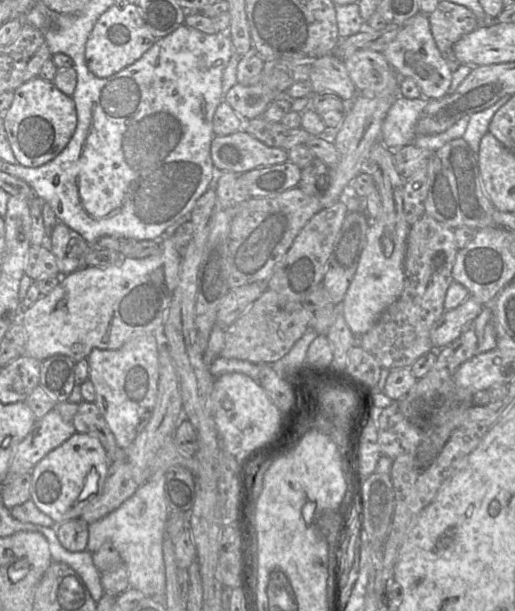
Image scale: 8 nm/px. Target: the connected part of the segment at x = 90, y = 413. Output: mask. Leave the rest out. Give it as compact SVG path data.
M83 400L78 404L73 425L76 432L97 437L107 452L113 452L117 447L115 437L95 402Z

